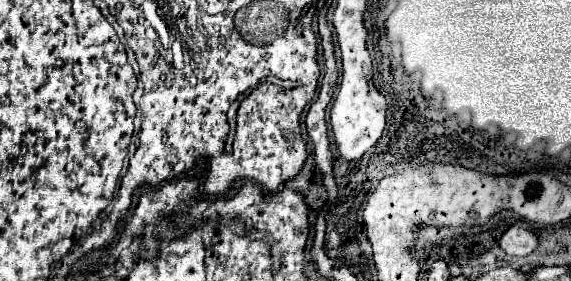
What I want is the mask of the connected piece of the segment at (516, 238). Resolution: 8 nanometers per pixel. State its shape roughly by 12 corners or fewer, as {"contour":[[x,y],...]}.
{"contour":[[509,225],[499,237],[507,255],[525,257],[537,247],[531,229]]}

